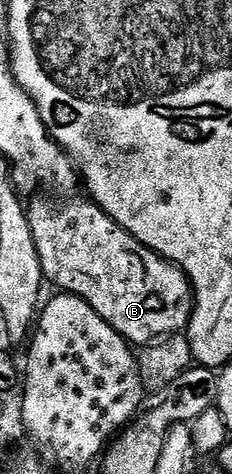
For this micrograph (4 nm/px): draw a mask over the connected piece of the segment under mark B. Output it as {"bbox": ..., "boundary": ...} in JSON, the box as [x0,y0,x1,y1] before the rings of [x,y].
{"bbox":[27,200,194,346],"boundary":[[[44,200],[27,205],[45,281],[61,293],[85,300],[133,346],[151,346],[183,333],[194,307],[188,276],[122,230],[97,204],[87,203],[60,209]]]}

